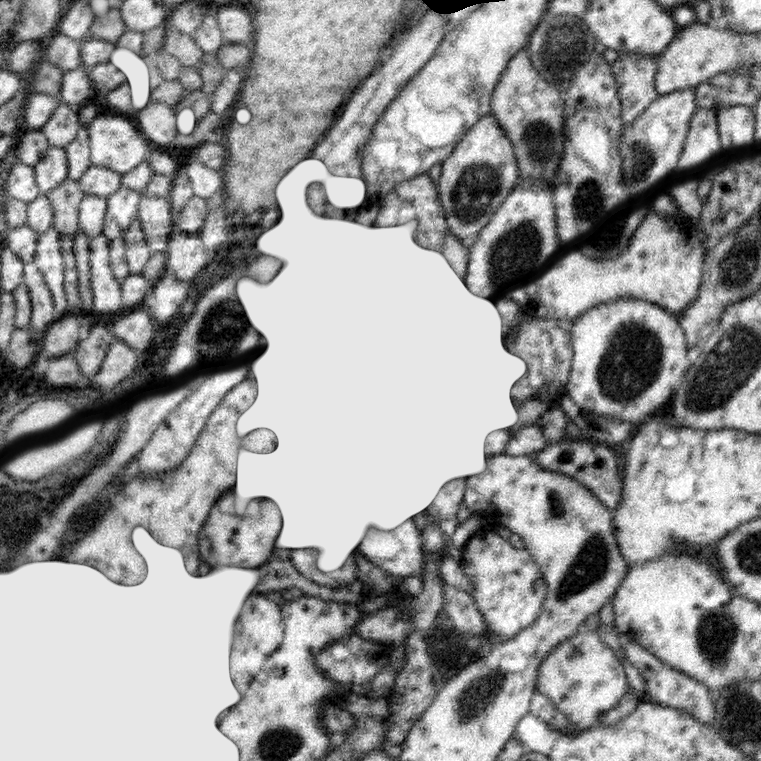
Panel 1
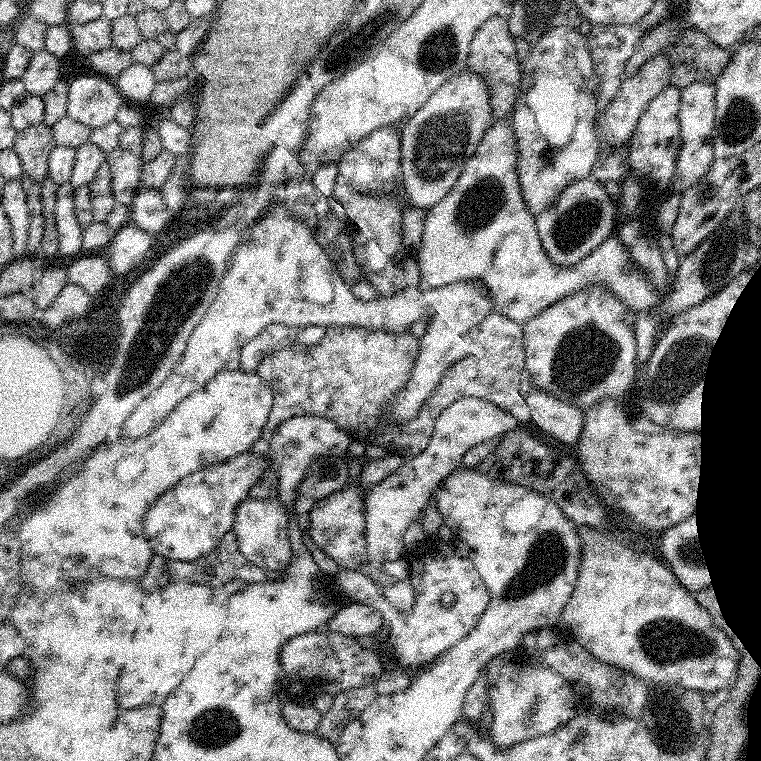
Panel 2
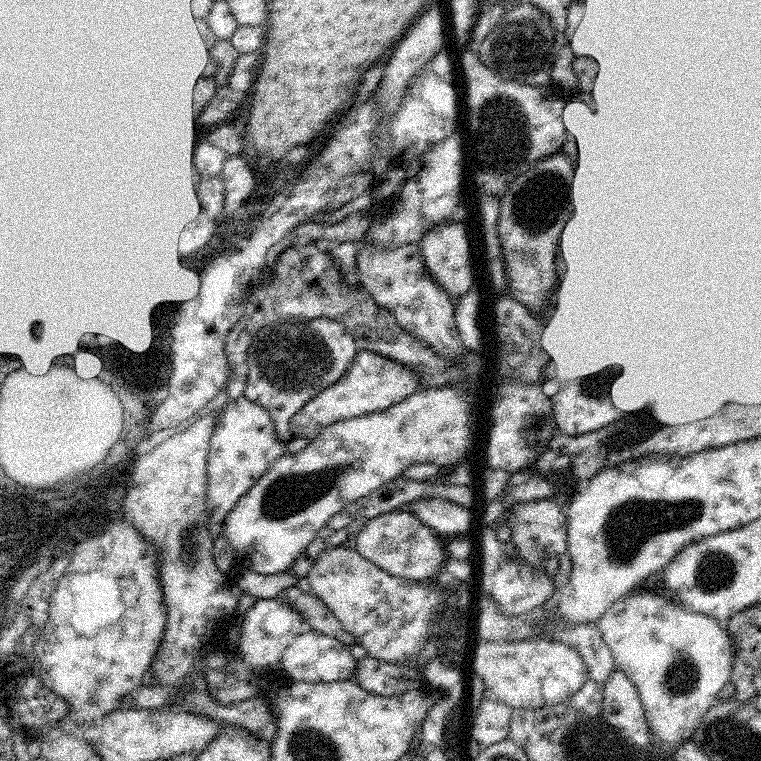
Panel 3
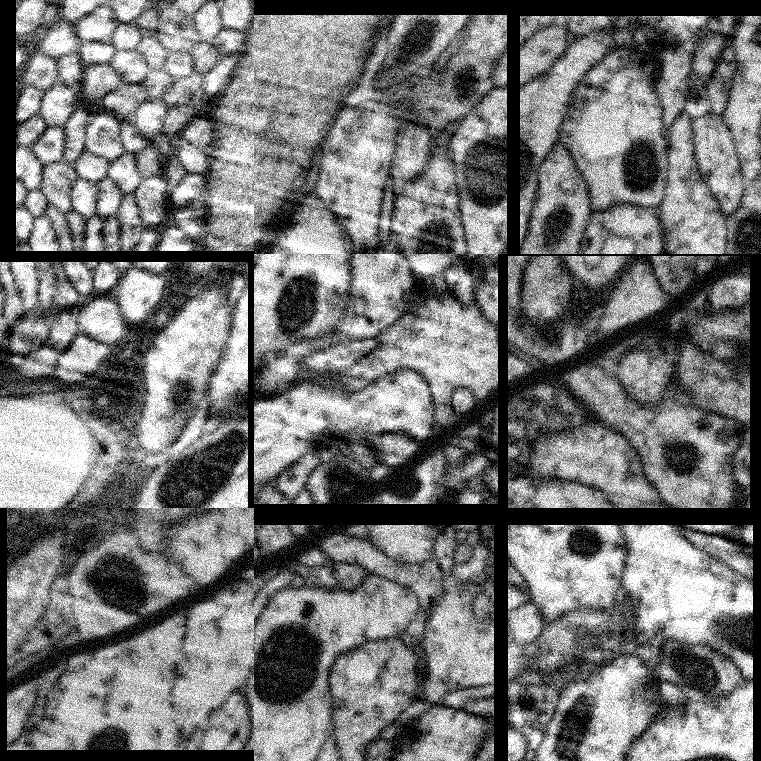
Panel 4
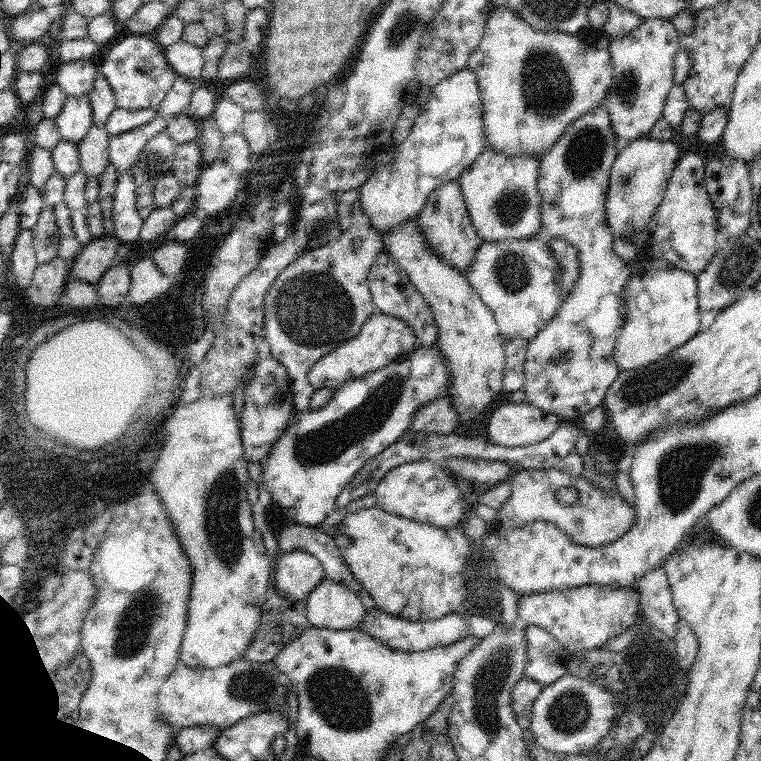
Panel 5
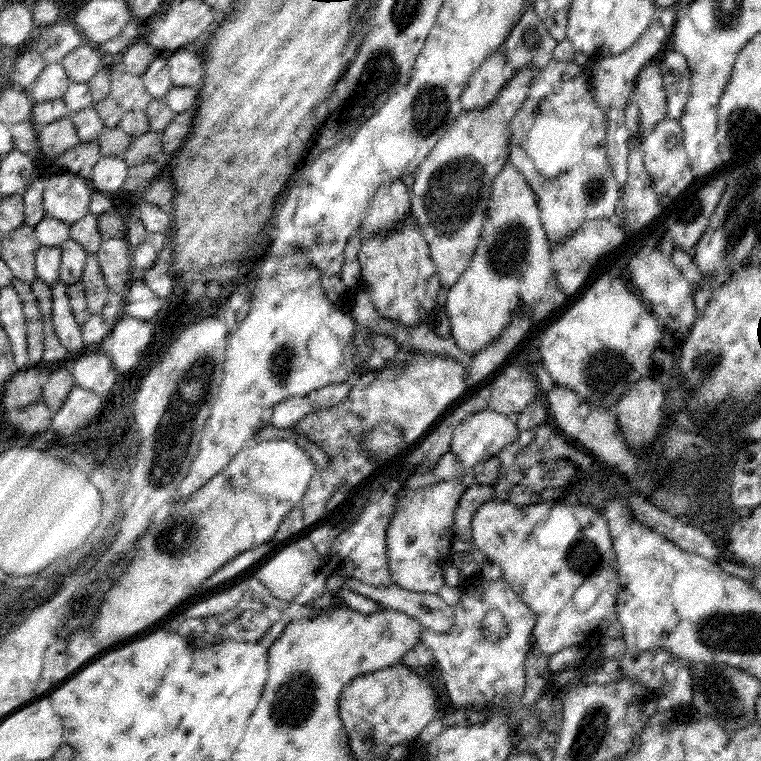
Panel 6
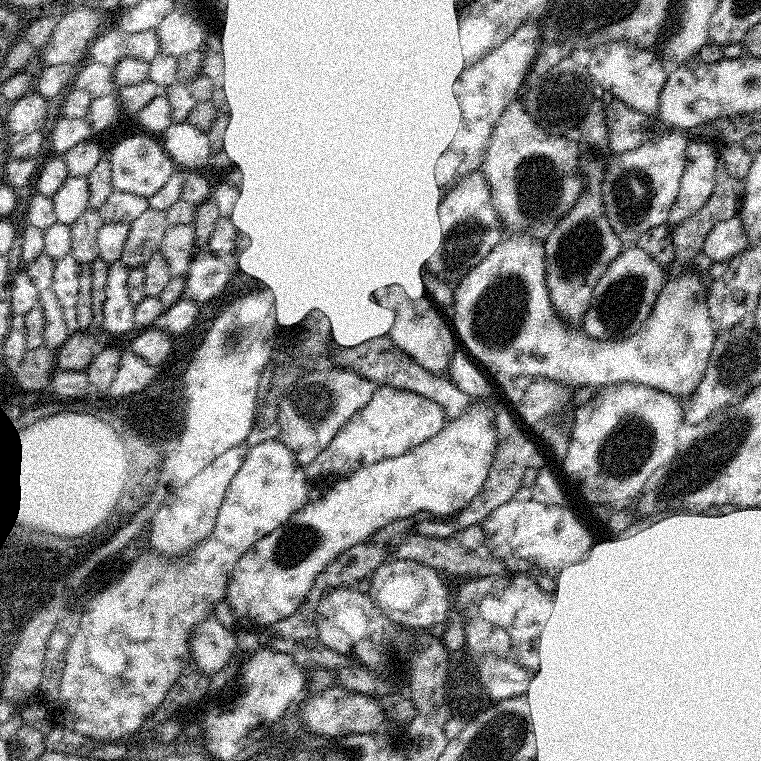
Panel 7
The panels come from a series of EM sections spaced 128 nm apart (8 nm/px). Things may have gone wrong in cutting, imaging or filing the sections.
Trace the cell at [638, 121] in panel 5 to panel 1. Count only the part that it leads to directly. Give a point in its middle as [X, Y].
[650, 150]

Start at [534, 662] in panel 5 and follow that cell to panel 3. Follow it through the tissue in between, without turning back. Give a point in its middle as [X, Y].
[493, 724]

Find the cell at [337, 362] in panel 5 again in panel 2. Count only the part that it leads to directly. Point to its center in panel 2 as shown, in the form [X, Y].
[354, 373]

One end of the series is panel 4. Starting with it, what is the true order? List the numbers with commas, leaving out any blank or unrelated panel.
4, 6, 2, 1, 7, 3, 5

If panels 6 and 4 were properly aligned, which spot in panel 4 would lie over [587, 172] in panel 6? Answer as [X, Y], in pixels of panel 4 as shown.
[630, 162]

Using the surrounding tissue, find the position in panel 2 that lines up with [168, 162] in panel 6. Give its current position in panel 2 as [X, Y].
[190, 81]

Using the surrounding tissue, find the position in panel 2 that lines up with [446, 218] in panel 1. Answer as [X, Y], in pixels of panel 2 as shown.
[401, 179]

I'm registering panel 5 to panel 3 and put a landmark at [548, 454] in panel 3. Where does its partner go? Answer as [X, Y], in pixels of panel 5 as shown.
[609, 393]

